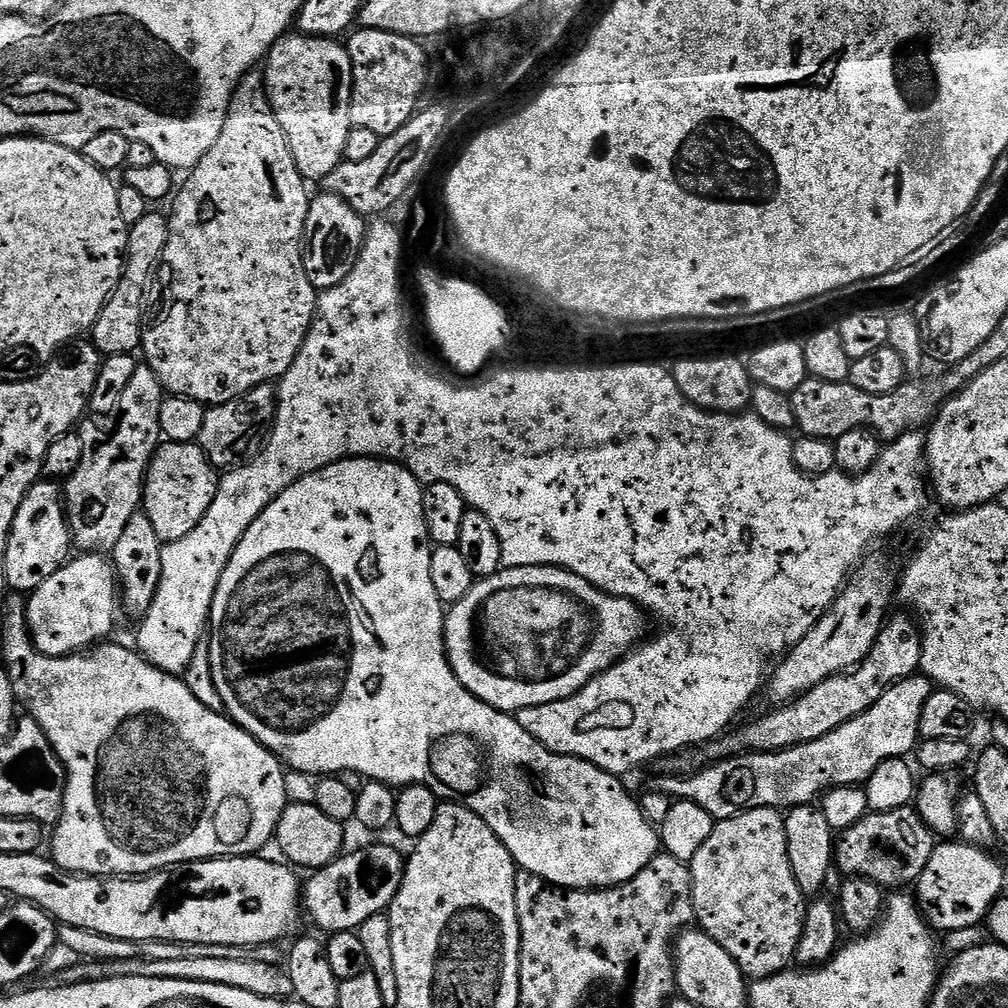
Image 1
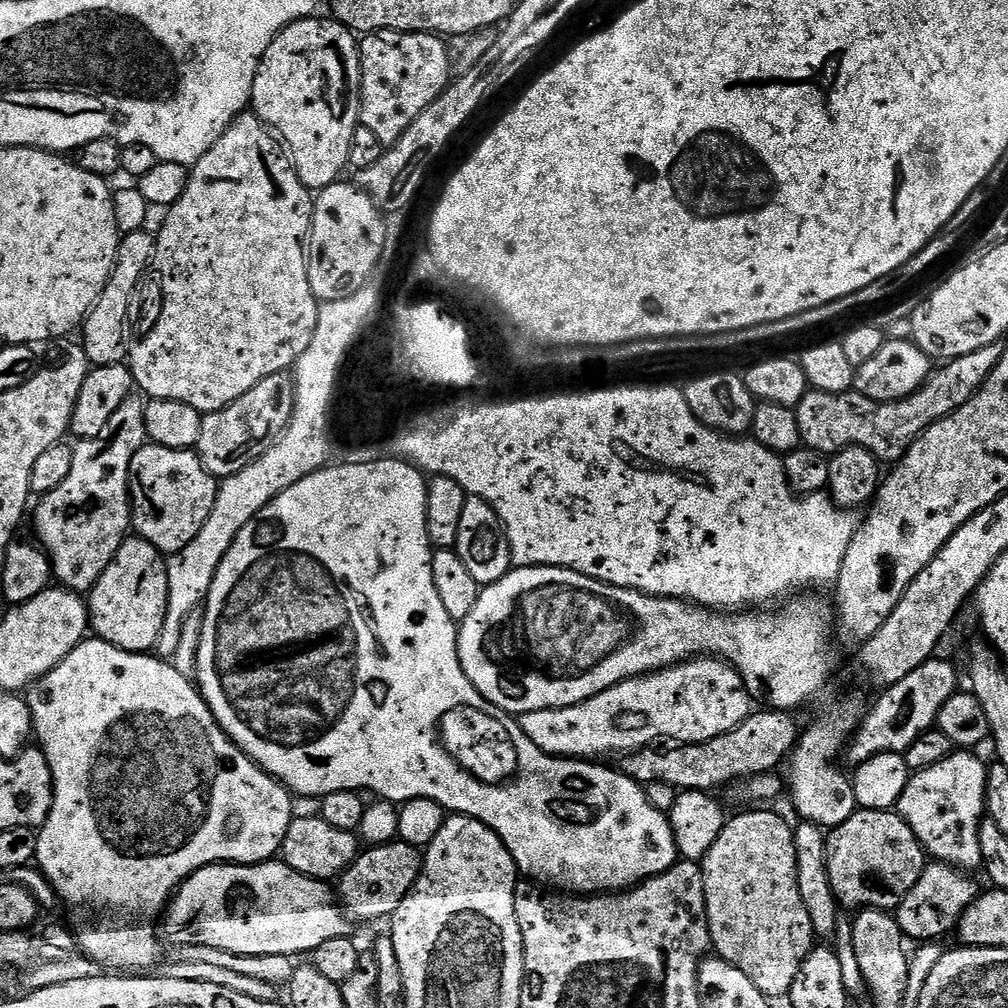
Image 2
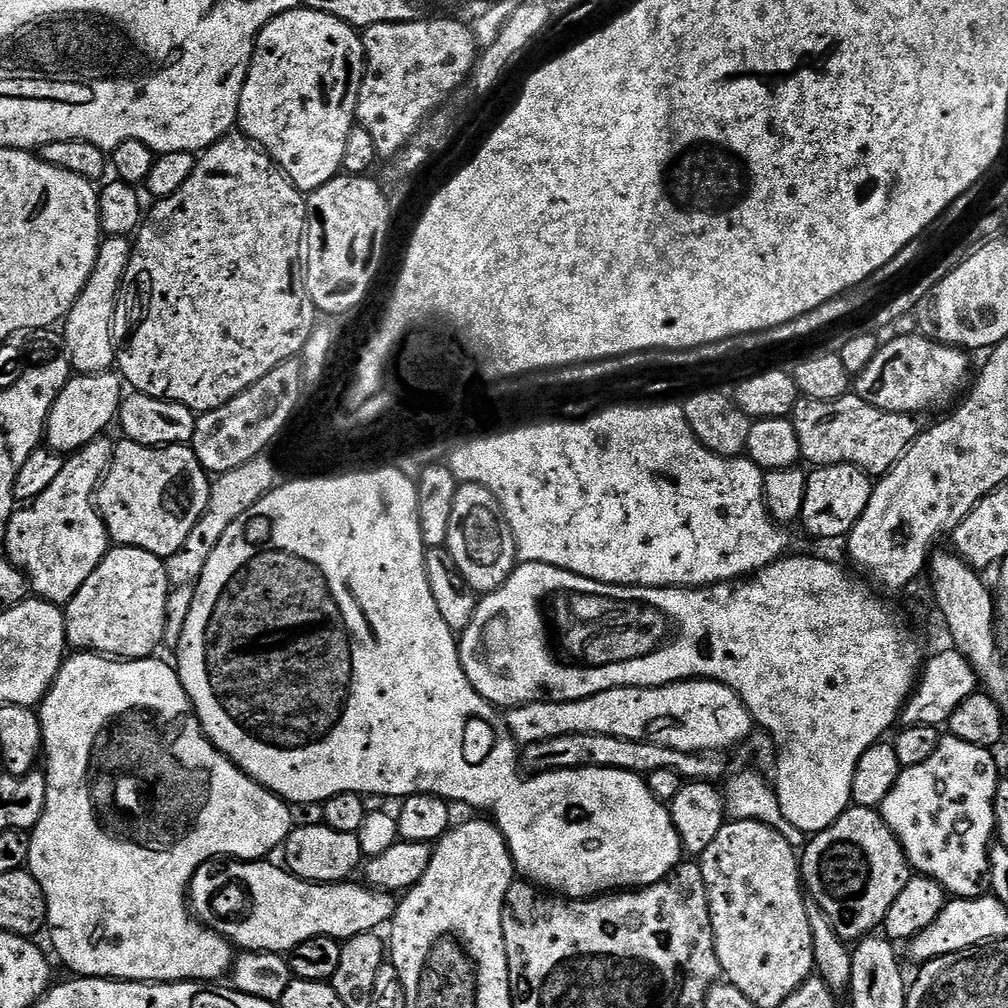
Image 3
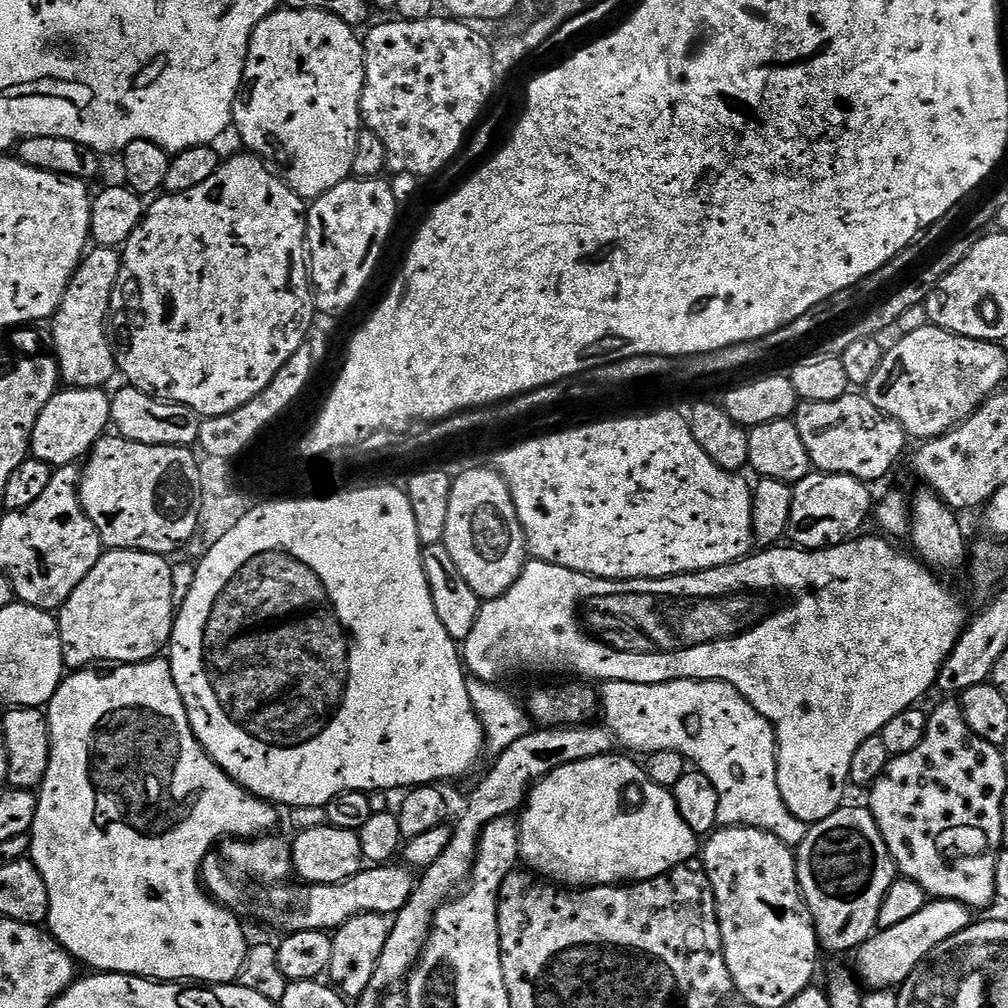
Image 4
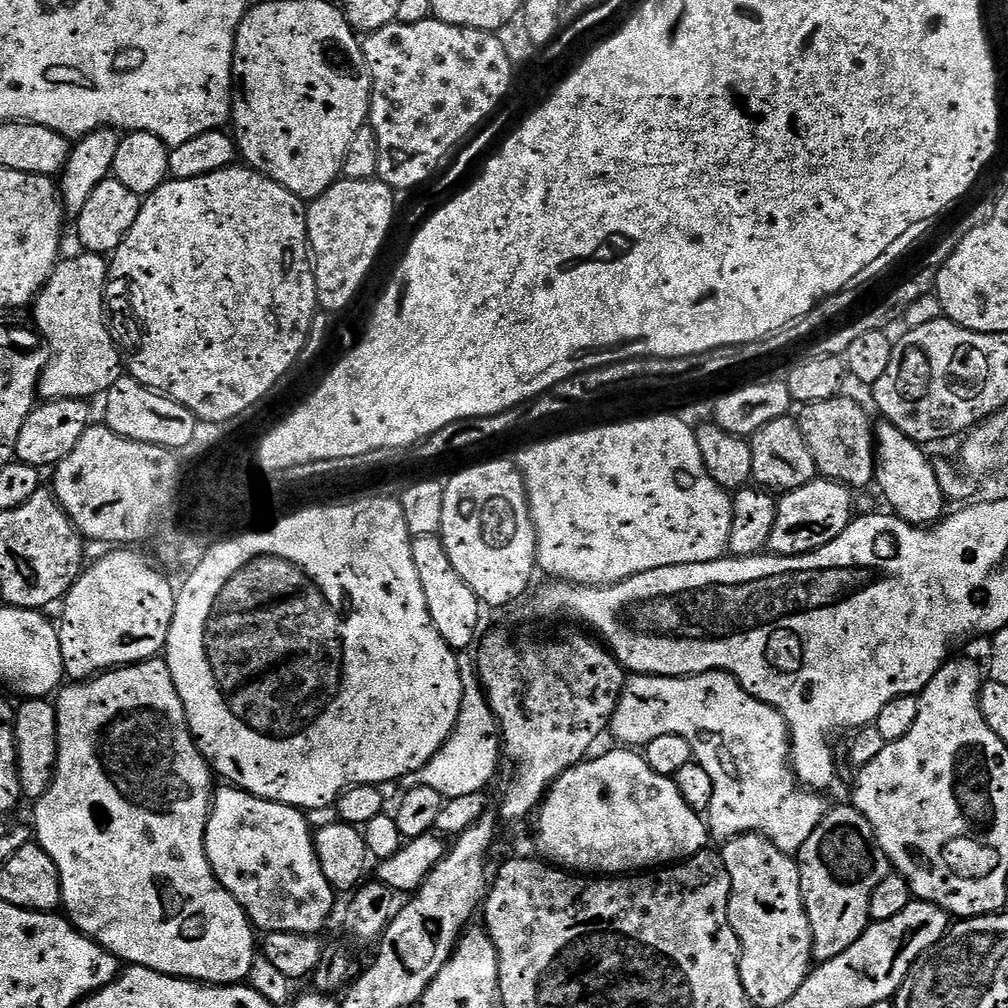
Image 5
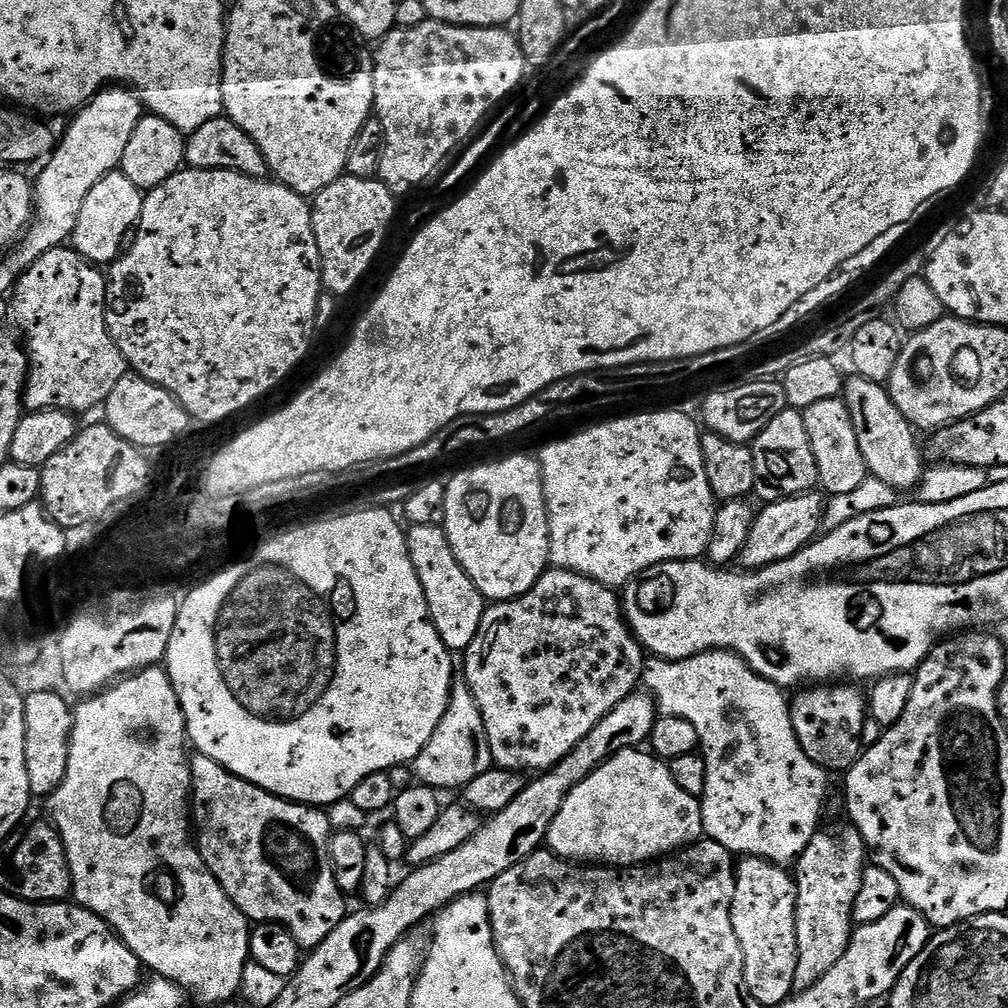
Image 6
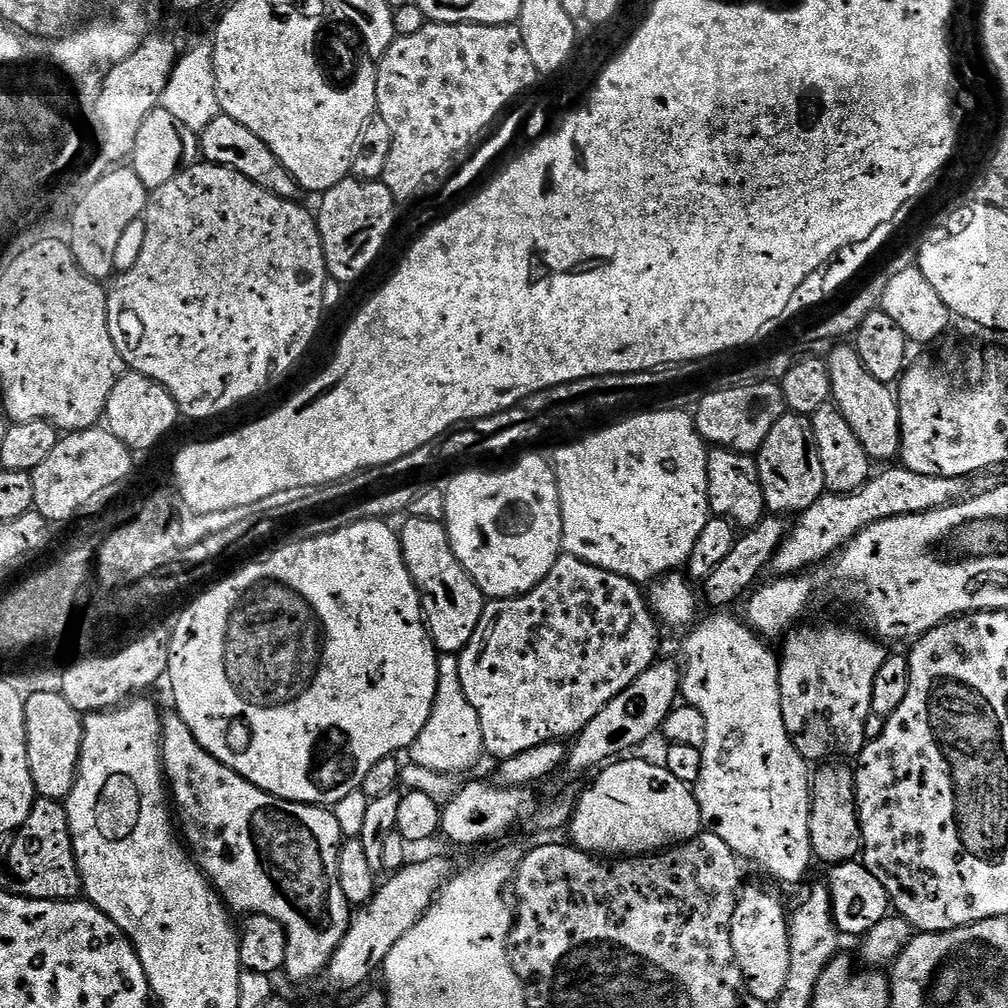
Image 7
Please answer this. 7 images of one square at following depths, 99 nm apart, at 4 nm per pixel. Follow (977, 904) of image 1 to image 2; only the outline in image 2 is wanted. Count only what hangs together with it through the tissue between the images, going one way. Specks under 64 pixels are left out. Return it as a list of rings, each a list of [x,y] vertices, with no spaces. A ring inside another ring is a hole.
[[[932,862],[925,867],[914,890],[906,894],[906,898],[894,912],[898,926],[909,941],[936,940],[959,925],[964,912],[978,895],[978,887],[976,888],[975,882],[968,876],[971,875],[943,862]]]

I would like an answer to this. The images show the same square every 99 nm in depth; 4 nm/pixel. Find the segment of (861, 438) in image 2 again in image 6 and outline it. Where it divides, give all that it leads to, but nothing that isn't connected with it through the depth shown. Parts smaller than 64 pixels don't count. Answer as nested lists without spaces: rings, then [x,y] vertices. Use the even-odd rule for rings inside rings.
[[[835,396],[814,402],[814,406],[803,409],[803,414],[810,450],[814,450],[814,462],[818,466],[819,487],[831,497],[849,494],[862,486],[870,473],[862,458],[862,444],[858,442],[858,434],[854,434],[854,422],[844,399]]]

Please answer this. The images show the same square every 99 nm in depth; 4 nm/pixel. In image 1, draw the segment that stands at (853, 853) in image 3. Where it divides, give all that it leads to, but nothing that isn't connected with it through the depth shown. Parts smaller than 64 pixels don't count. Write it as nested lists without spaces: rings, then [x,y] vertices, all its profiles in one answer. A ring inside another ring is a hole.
[[[915,807],[895,808],[892,812],[869,811],[854,826],[843,829],[836,841],[834,864],[845,872],[845,877],[869,880],[881,890],[900,890],[903,884],[912,886],[920,879],[933,847],[934,834],[924,825]]]

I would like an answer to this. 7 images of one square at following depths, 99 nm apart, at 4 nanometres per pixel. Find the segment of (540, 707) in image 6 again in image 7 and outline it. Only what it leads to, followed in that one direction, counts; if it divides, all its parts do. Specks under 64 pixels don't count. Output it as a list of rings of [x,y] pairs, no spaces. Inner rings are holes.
[[[567,554],[556,559],[550,574],[523,596],[489,599],[474,638],[458,654],[462,690],[466,690],[470,706],[478,710],[485,753],[501,761],[547,740],[576,737],[638,674],[657,663],[659,627],[641,585]]]

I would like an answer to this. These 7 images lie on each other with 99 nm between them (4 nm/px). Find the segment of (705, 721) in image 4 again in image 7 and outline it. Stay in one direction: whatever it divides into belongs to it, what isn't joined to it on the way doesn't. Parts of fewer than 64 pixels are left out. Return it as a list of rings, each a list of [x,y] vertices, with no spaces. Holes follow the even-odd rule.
[[[739,619],[737,624],[728,624],[728,632],[716,632],[716,636],[704,636],[704,640],[687,640],[683,641],[684,647],[684,664],[682,663],[682,679],[680,681],[680,691],[682,693],[683,703],[694,706],[694,710],[702,710],[702,716],[706,718],[706,742],[702,749],[704,754],[704,761],[702,762],[702,774],[700,775],[700,783],[695,785],[694,791],[696,794],[696,801],[700,807],[702,814],[702,825],[707,831],[718,834],[718,838],[722,838],[722,842],[726,842],[726,846],[730,846],[730,850],[734,850],[736,855],[743,858],[745,861],[753,860],[756,864],[761,864],[762,867],[768,868],[769,872],[784,884],[796,884],[808,872],[808,867],[814,864],[814,857],[812,854],[812,839],[810,838],[810,814],[812,813],[812,776],[810,775],[810,764],[802,758],[802,754],[798,754],[798,750],[794,746],[794,742],[789,738],[786,730],[786,722],[782,722],[782,698],[780,697],[780,662],[779,659],[767,648],[769,645],[757,633],[753,632],[748,627],[743,619]]]

